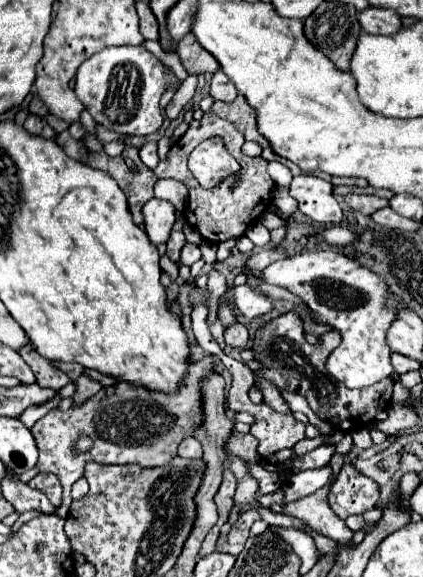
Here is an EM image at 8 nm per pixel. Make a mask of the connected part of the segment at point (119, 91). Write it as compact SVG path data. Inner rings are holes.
M111 47L95 53L91 59L87 59L75 75L75 95L85 105L85 109L93 115L97 123L103 127L121 133L121 135L149 135L155 133L161 127L161 109L159 99L165 93L169 85L179 85L181 81L173 75L171 69L167 69L155 55L151 55L145 47Z

